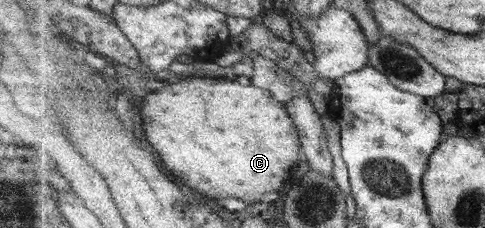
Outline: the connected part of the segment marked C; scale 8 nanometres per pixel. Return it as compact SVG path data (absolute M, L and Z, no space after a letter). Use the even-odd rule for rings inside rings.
M188 78L188 80L182 82L182 96L178 94L178 82L174 82L174 84L168 84L160 92L148 94L144 104L142 104L142 114L146 116L146 124L144 124L146 136L154 144L154 148L160 150L160 156L162 156L166 168L170 168L188 186L200 190L202 194L206 194L210 198L218 198L218 200L222 200L222 198L240 198L240 200L246 200L246 202L258 202L268 192L278 193L281 191L280 188L284 188L284 184L288 185L294 178L290 176L290 168L298 166L298 162L302 160L304 154L300 154L300 134L298 134L297 126L294 126L294 120L292 120L292 116L290 116L288 111L286 104L276 100L269 90L254 86L253 84L242 86L240 82L232 82L232 80L224 80L224 78L206 78L206 80L204 78ZM178 98L182 102L186 102L186 106L178 106Z

